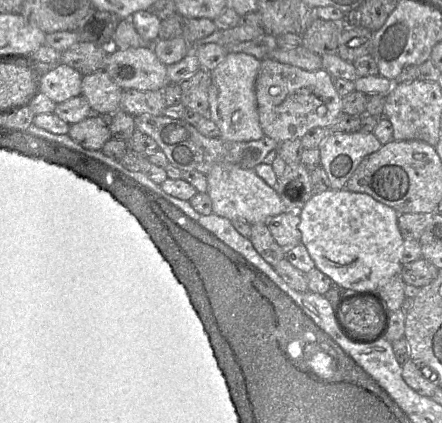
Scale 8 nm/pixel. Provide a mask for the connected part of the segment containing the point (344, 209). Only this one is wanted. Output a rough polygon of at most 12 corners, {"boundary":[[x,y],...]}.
{"boundary":[[345,188],[298,213],[315,268],[348,290],[400,274],[398,213]]}

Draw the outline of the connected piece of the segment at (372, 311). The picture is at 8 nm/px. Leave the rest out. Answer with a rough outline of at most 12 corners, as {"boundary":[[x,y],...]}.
{"boundary":[[370,297],[345,301],[339,317],[351,336],[377,339],[383,311]]}

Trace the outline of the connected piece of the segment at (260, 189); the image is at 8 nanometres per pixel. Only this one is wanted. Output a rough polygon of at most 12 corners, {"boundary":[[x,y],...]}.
{"boundary":[[219,163],[212,213],[254,225],[286,211],[254,169]]}

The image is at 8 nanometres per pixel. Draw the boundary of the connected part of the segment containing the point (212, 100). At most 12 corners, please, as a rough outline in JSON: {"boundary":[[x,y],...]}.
{"boundary":[[228,53],[211,71],[208,117],[220,138],[264,136],[261,60]]}

